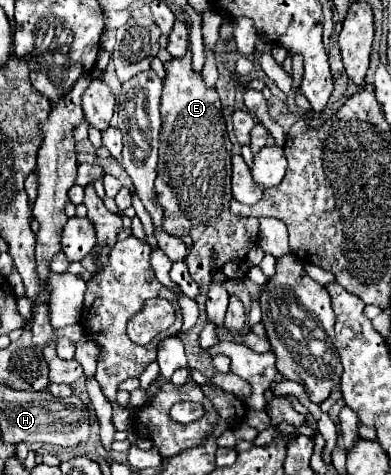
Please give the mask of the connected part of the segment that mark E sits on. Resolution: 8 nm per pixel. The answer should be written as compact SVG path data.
M191 51L183 59L173 59L165 65L167 77L163 81L161 95L161 143L159 143L159 171L155 179L157 199L163 207L163 229L175 237L191 237L193 247L189 257L185 259L191 277L199 287L211 283L211 271L215 267L223 267L229 261L245 261L251 247L257 245L259 219L255 217L239 217L229 211L229 203L233 199L231 193L231 141L225 129L225 121L221 115L221 101L215 89L207 89L203 83L203 75L195 73L191 67Z

